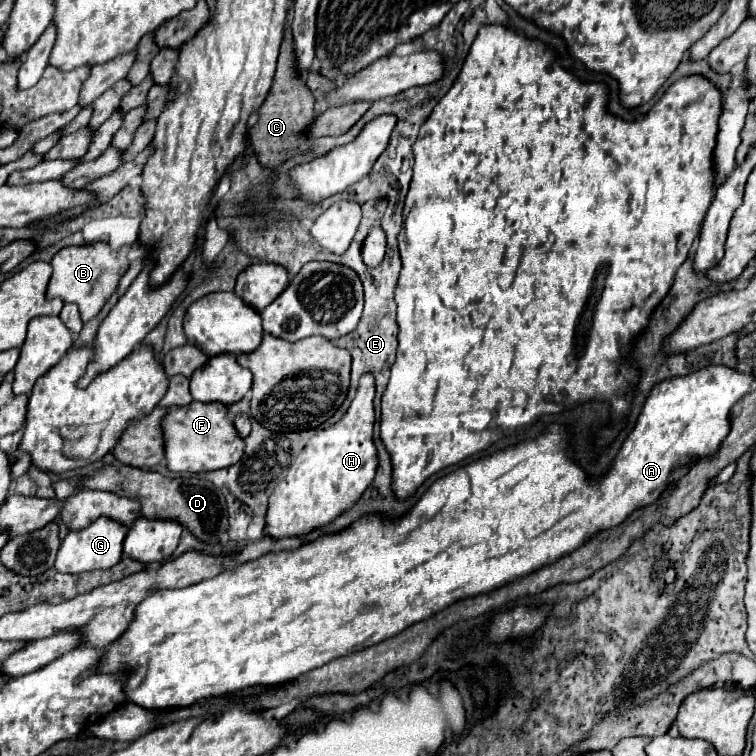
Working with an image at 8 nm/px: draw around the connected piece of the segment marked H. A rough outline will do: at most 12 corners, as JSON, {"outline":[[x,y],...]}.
{"outline":[[374,376],[274,488],[266,536],[302,536],[376,476]]}

